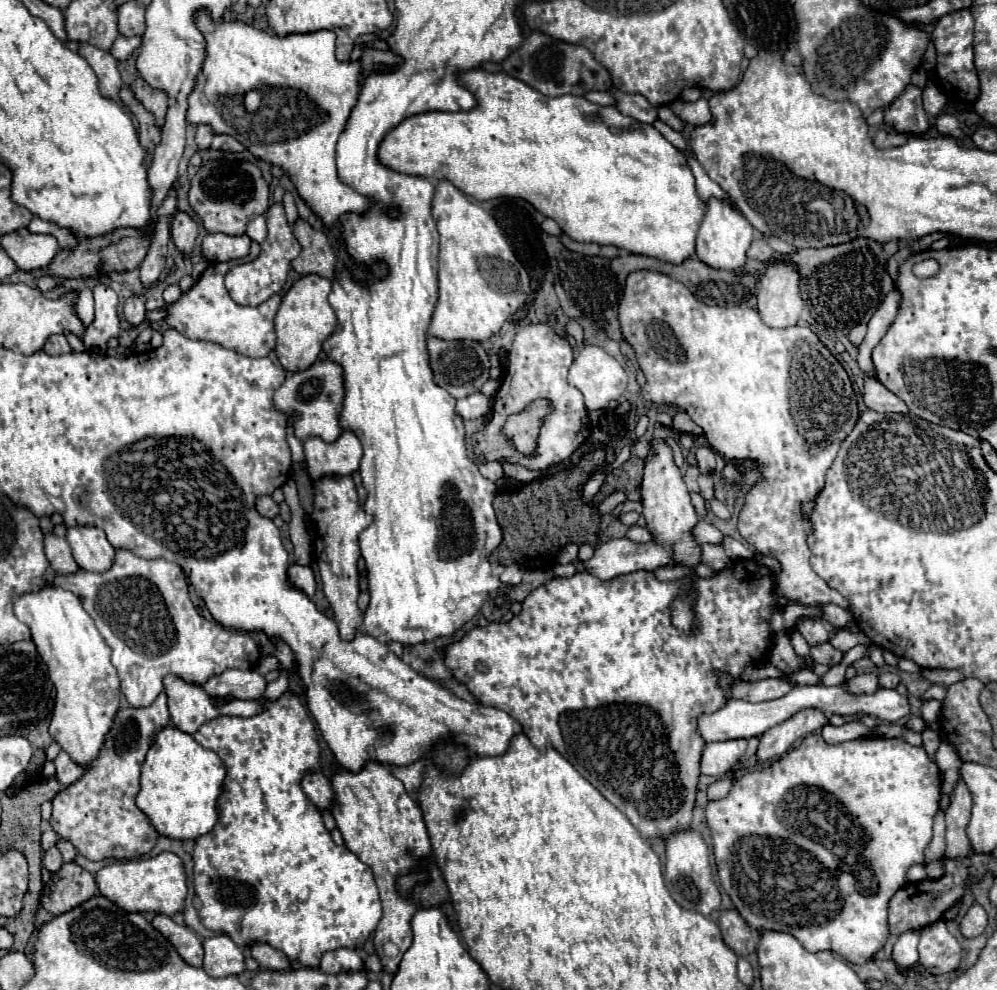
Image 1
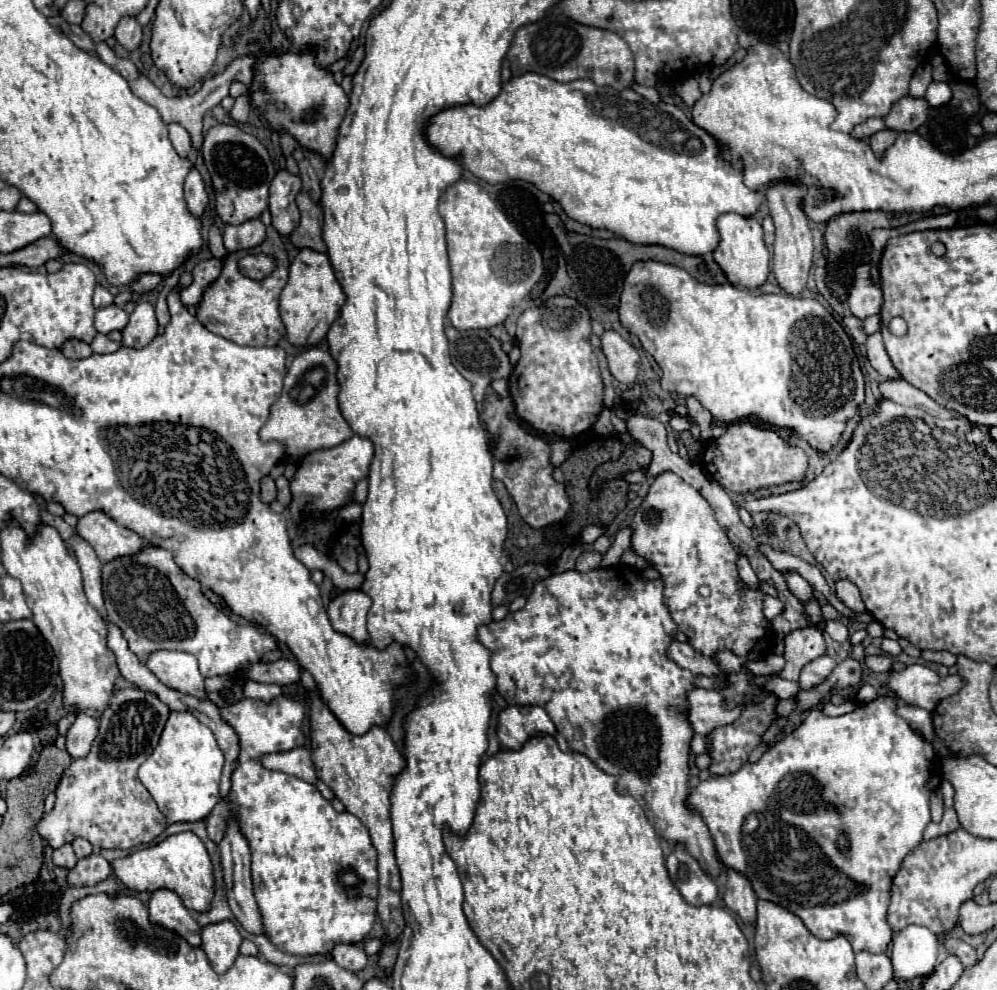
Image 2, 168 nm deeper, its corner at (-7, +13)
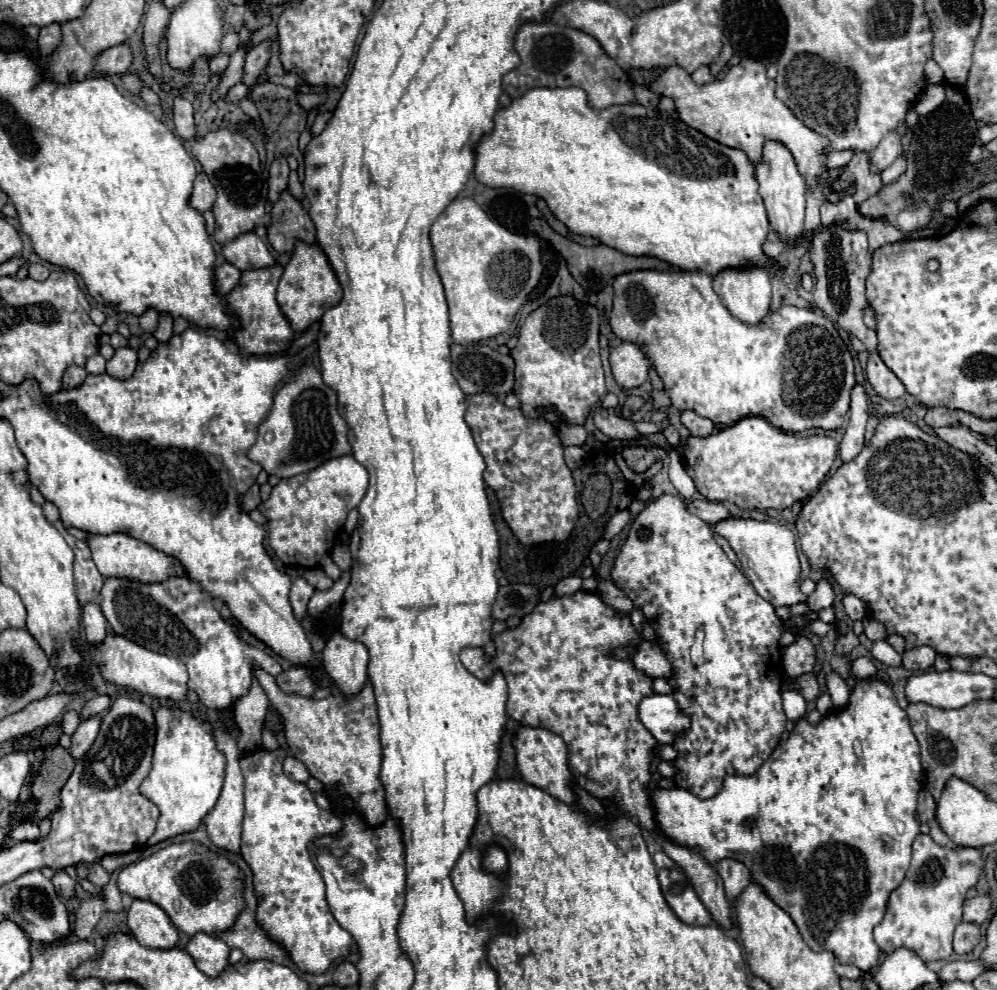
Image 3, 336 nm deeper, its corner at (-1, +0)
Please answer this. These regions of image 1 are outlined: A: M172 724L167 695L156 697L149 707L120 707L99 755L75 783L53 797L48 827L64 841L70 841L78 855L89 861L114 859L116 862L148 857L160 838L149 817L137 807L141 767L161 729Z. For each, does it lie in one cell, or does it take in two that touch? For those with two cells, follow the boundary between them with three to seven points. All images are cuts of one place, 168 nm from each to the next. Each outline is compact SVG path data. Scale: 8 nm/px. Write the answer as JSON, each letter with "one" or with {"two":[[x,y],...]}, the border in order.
{"A":"one"}

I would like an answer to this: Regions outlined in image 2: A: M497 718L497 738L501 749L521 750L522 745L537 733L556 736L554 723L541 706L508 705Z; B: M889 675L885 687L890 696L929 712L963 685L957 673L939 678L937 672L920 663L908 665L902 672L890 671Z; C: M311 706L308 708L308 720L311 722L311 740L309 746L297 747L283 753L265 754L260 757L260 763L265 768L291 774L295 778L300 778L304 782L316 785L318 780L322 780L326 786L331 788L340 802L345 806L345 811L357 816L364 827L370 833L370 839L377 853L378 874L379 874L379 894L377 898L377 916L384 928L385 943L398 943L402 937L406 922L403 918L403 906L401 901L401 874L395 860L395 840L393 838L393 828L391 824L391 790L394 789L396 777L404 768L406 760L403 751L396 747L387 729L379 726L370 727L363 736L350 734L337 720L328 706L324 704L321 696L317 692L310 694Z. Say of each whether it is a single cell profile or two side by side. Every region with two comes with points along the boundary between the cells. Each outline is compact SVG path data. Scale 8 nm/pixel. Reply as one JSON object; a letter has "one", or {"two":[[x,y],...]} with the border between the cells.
{"A":"one","B":"one","C":{"two":[[309,745],[311,758],[319,779]]}}

